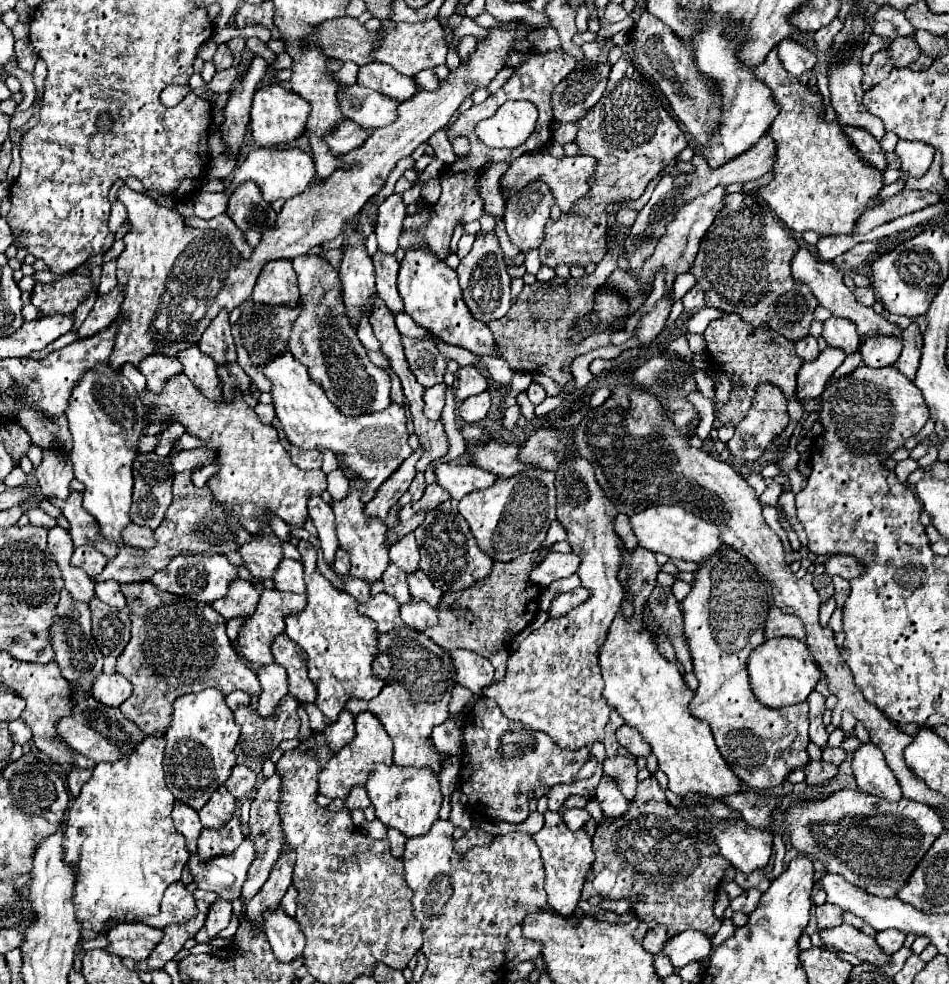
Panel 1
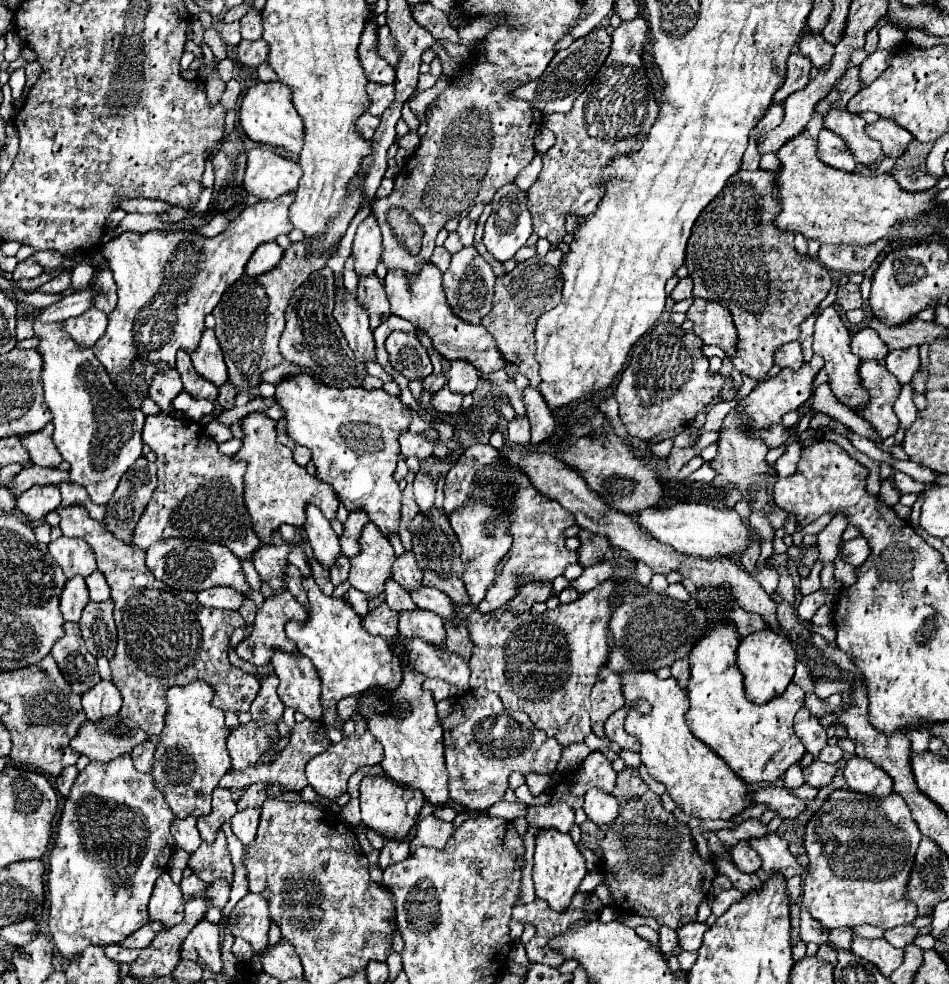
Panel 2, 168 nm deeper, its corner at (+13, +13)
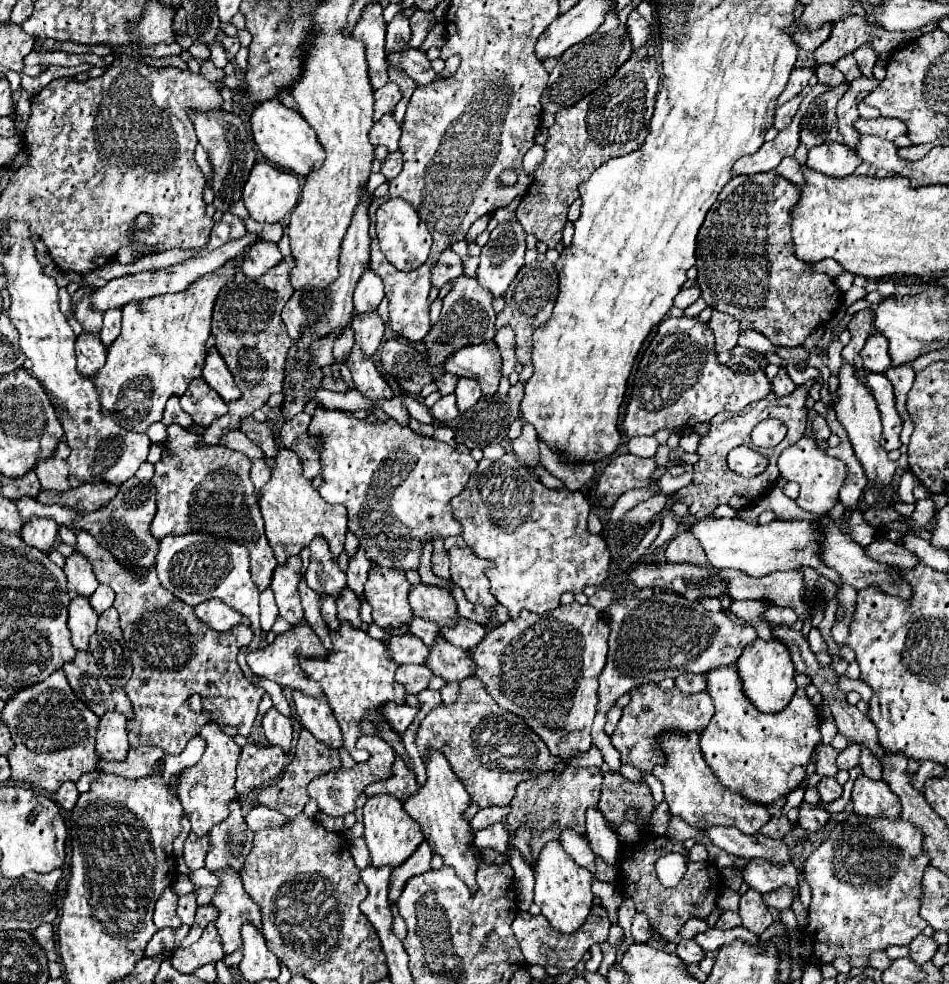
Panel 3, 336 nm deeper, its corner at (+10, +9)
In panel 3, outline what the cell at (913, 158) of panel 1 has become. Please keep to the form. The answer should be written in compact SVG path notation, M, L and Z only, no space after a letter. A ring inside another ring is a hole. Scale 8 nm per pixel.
M858 118L854 122L854 128L860 134L870 134L870 136L880 136L884 140L894 140L896 136L906 134L906 124L896 118L876 118L876 120L864 120Z

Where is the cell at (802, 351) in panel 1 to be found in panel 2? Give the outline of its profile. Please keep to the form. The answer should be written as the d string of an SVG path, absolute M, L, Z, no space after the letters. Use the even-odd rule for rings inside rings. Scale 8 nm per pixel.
M793 340L789 344L783 344L779 350L777 350L777 356L775 356L775 364L779 368L793 368L797 370L801 364L803 364L803 354L801 354L801 342Z

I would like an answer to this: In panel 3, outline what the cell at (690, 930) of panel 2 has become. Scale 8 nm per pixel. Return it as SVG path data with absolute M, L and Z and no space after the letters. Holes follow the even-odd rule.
M738 926L738 928L732 928L732 930L718 930L718 928L712 928L712 930L706 930L702 934L696 936L696 942L704 948L704 952L708 954L714 954L716 948L722 948L726 944L732 944L734 940L744 940L746 944L756 944L760 938L756 934L752 934L750 930Z

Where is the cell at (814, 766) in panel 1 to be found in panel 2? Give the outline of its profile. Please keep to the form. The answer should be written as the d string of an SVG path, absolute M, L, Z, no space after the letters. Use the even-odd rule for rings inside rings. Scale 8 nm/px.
M813 760L807 768L803 768L805 782L811 784L813 788L827 786L831 782L833 774L835 774L835 764L825 764L821 760Z

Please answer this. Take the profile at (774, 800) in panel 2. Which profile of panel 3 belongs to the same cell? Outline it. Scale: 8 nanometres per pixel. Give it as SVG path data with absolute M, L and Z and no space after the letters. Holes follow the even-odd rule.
M802 804L800 810L798 810L798 824L800 824L804 830L818 832L818 830L822 830L828 822L830 822L830 814L828 814L822 806Z

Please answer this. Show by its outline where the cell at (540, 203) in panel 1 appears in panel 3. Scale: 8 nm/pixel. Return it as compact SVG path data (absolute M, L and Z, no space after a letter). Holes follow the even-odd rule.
M504 222L492 230L488 244L482 248L478 282L490 290L494 298L504 296L518 270L524 266L524 238L526 234L520 222Z

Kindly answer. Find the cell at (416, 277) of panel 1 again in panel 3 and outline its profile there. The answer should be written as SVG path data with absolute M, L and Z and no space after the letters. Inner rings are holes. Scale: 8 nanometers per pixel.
M494 342L478 344L476 348L462 348L448 358L444 370L456 376L472 378L480 384L484 396L498 392L498 380L502 376L502 360Z

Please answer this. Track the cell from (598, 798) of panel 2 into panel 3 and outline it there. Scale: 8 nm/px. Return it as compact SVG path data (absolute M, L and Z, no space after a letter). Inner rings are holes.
M590 808L586 812L586 836L594 856L602 858L608 866L616 866L620 862L622 846L618 842L616 832L610 830L600 810Z

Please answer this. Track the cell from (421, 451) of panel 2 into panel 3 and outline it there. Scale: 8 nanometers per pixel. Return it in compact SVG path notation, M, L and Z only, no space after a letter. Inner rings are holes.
M436 538L433 541L432 552L432 572L444 580L450 578L450 558L448 558L448 552L444 550L444 540L442 538Z

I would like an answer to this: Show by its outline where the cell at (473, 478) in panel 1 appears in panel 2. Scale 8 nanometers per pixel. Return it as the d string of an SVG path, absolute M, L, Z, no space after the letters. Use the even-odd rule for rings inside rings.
M475 444L469 448L463 458L447 472L445 476L445 512L453 512L463 504L463 500L471 494L485 500L493 506L503 506L513 512L511 516L511 528L513 534L513 546L509 550L509 562L503 568L503 574L493 582L493 586L487 590L487 596L481 600L479 610L491 612L503 606L517 590L519 584L535 580L535 582L551 582L555 576L561 576L563 570L569 564L577 562L577 552L569 552L565 548L565 534L563 530L571 524L575 524L573 512L561 508L555 500L549 500L547 496L541 496L537 488L525 478L525 474L511 468L501 454L493 446ZM525 576L525 580L521 580Z

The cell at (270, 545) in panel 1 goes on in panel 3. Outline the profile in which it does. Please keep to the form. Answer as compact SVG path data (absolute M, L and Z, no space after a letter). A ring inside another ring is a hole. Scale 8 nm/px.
M292 556L292 560L288 560L288 564L282 564L276 568L272 584L270 584L270 588L276 596L280 616L284 620L288 620L292 626L304 622L304 612L302 612L300 596L298 596L298 584L302 578L300 568L302 568L300 556Z

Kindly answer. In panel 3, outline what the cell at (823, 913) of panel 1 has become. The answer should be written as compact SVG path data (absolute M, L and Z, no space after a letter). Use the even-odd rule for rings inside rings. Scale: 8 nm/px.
M850 812L848 820L834 826L830 838L824 840L820 844L820 848L816 848L810 854L810 858L804 862L804 868L802 868L804 870L804 878L806 878L806 882L812 888L812 904L808 908L808 924L802 930L802 934L800 934L800 942L804 946L802 960L806 964L814 964L816 968L822 968L826 964L832 964L836 956L842 956L842 958L846 958L850 962L850 966L868 968L870 966L870 952L874 952L874 950L886 952L888 946L908 946L928 926L928 922L924 918L920 918L920 914L918 914L920 912L920 900L922 900L922 894L924 894L922 876L924 876L924 870L926 870L928 864L930 864L930 860L922 852L922 832L916 826L912 826L912 822L906 822L906 820L896 820L896 822L892 822L892 820L864 820L864 816L856 816L854 812Z

